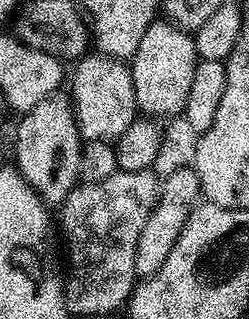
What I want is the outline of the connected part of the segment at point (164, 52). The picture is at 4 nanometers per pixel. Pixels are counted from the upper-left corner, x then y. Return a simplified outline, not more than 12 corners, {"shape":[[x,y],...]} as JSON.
{"shape":[[155,21],[131,60],[138,112],[180,116],[197,40]]}

